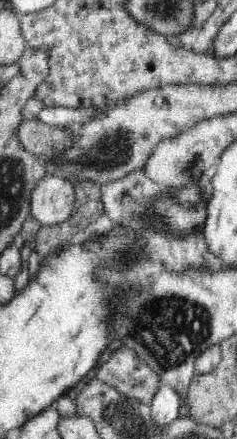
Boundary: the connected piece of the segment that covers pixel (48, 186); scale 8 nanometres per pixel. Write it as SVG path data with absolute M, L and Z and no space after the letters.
M43 177L29 198L30 215L47 228L67 221L76 206L73 185L61 177Z

